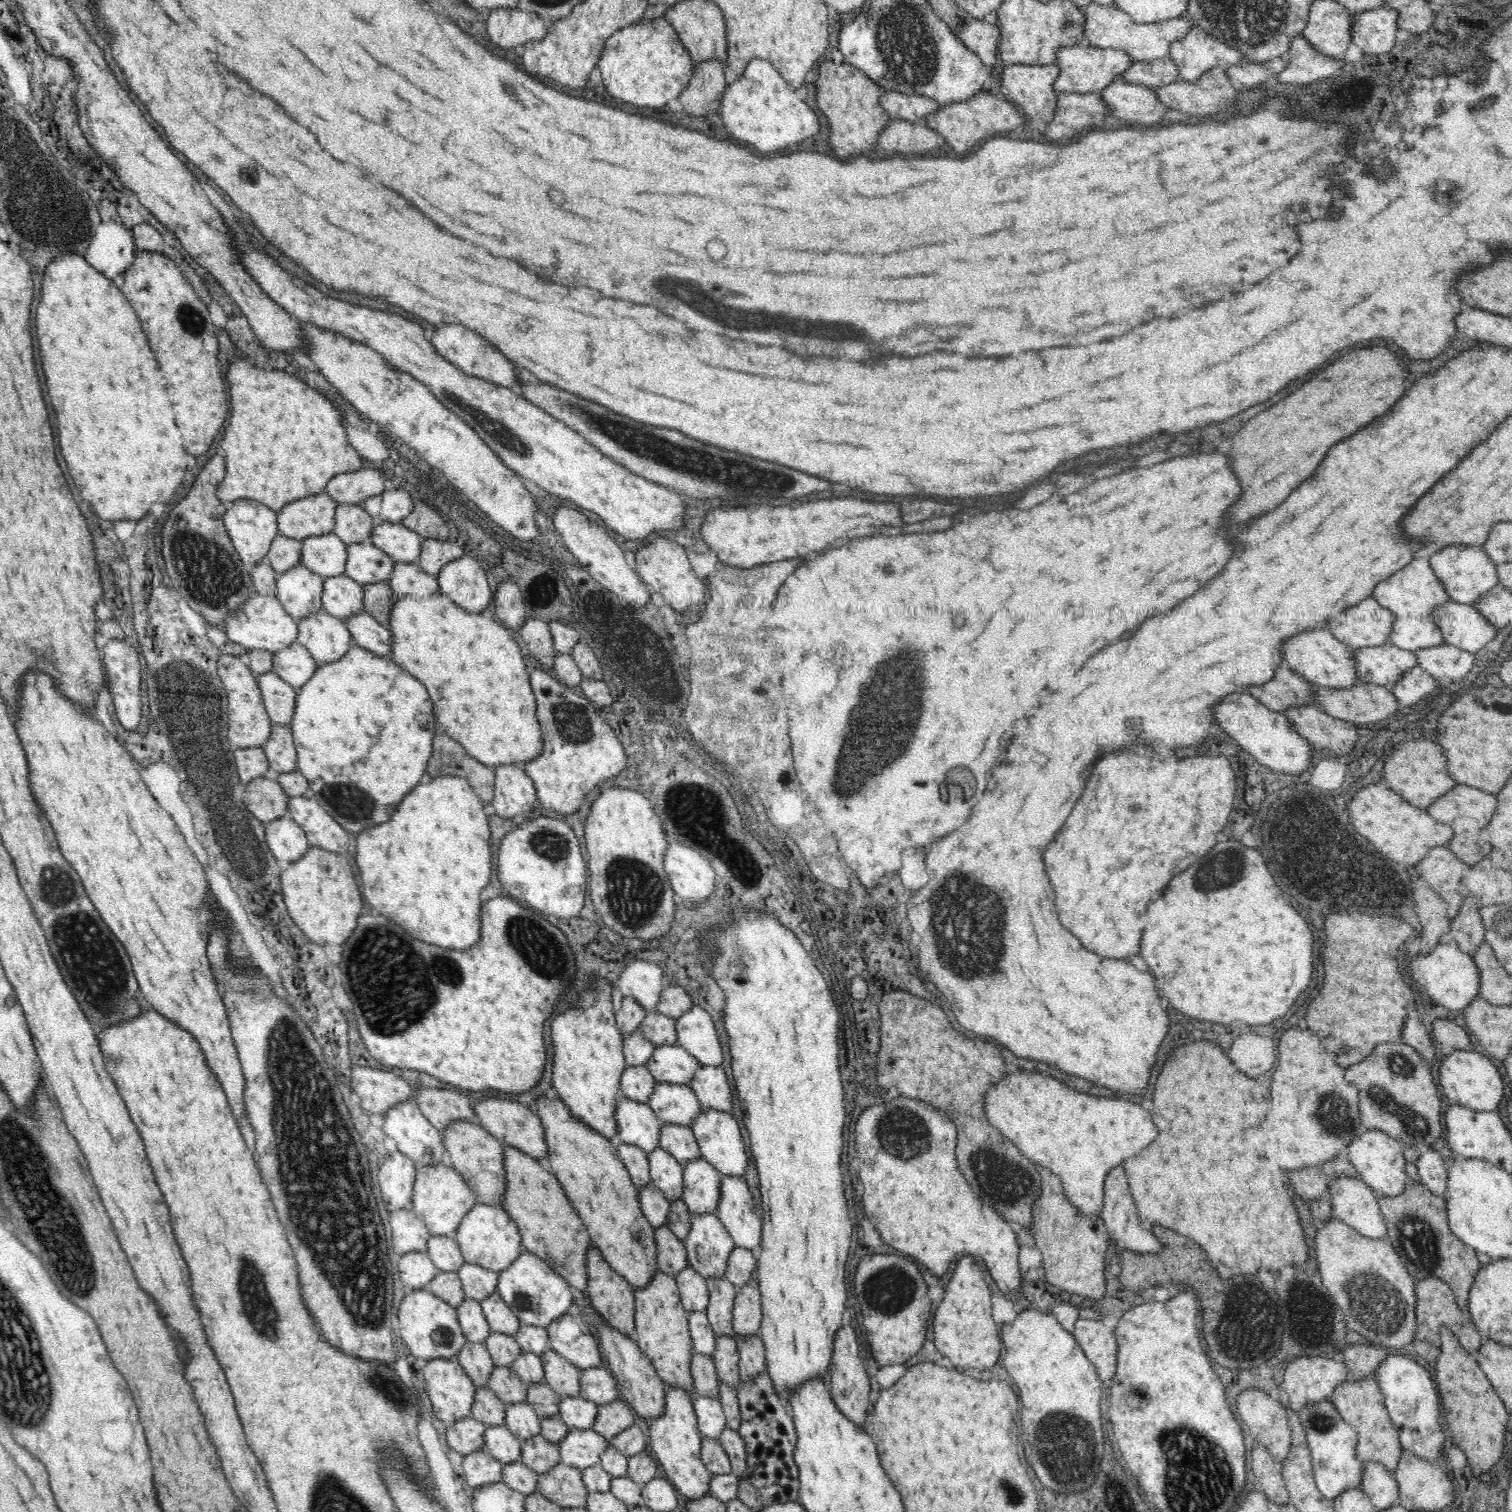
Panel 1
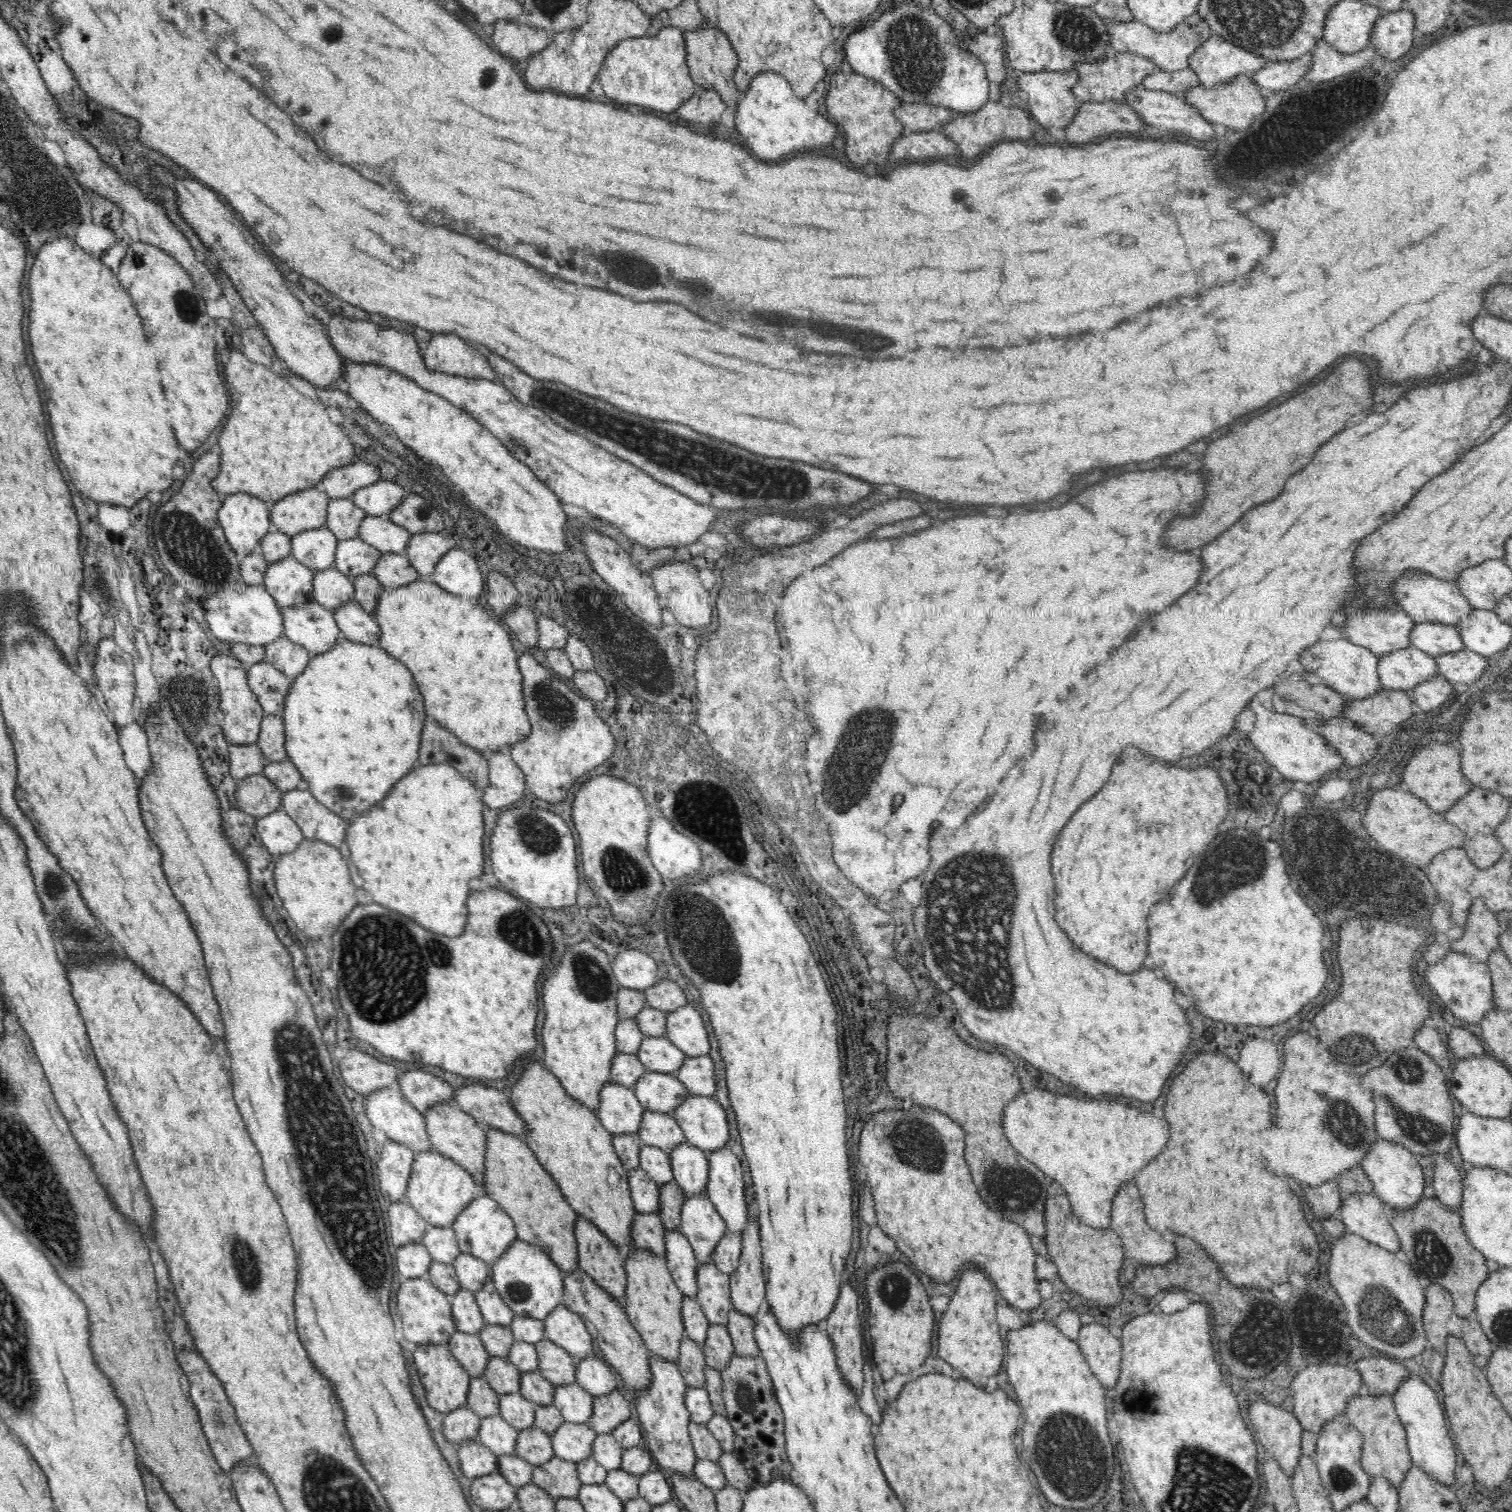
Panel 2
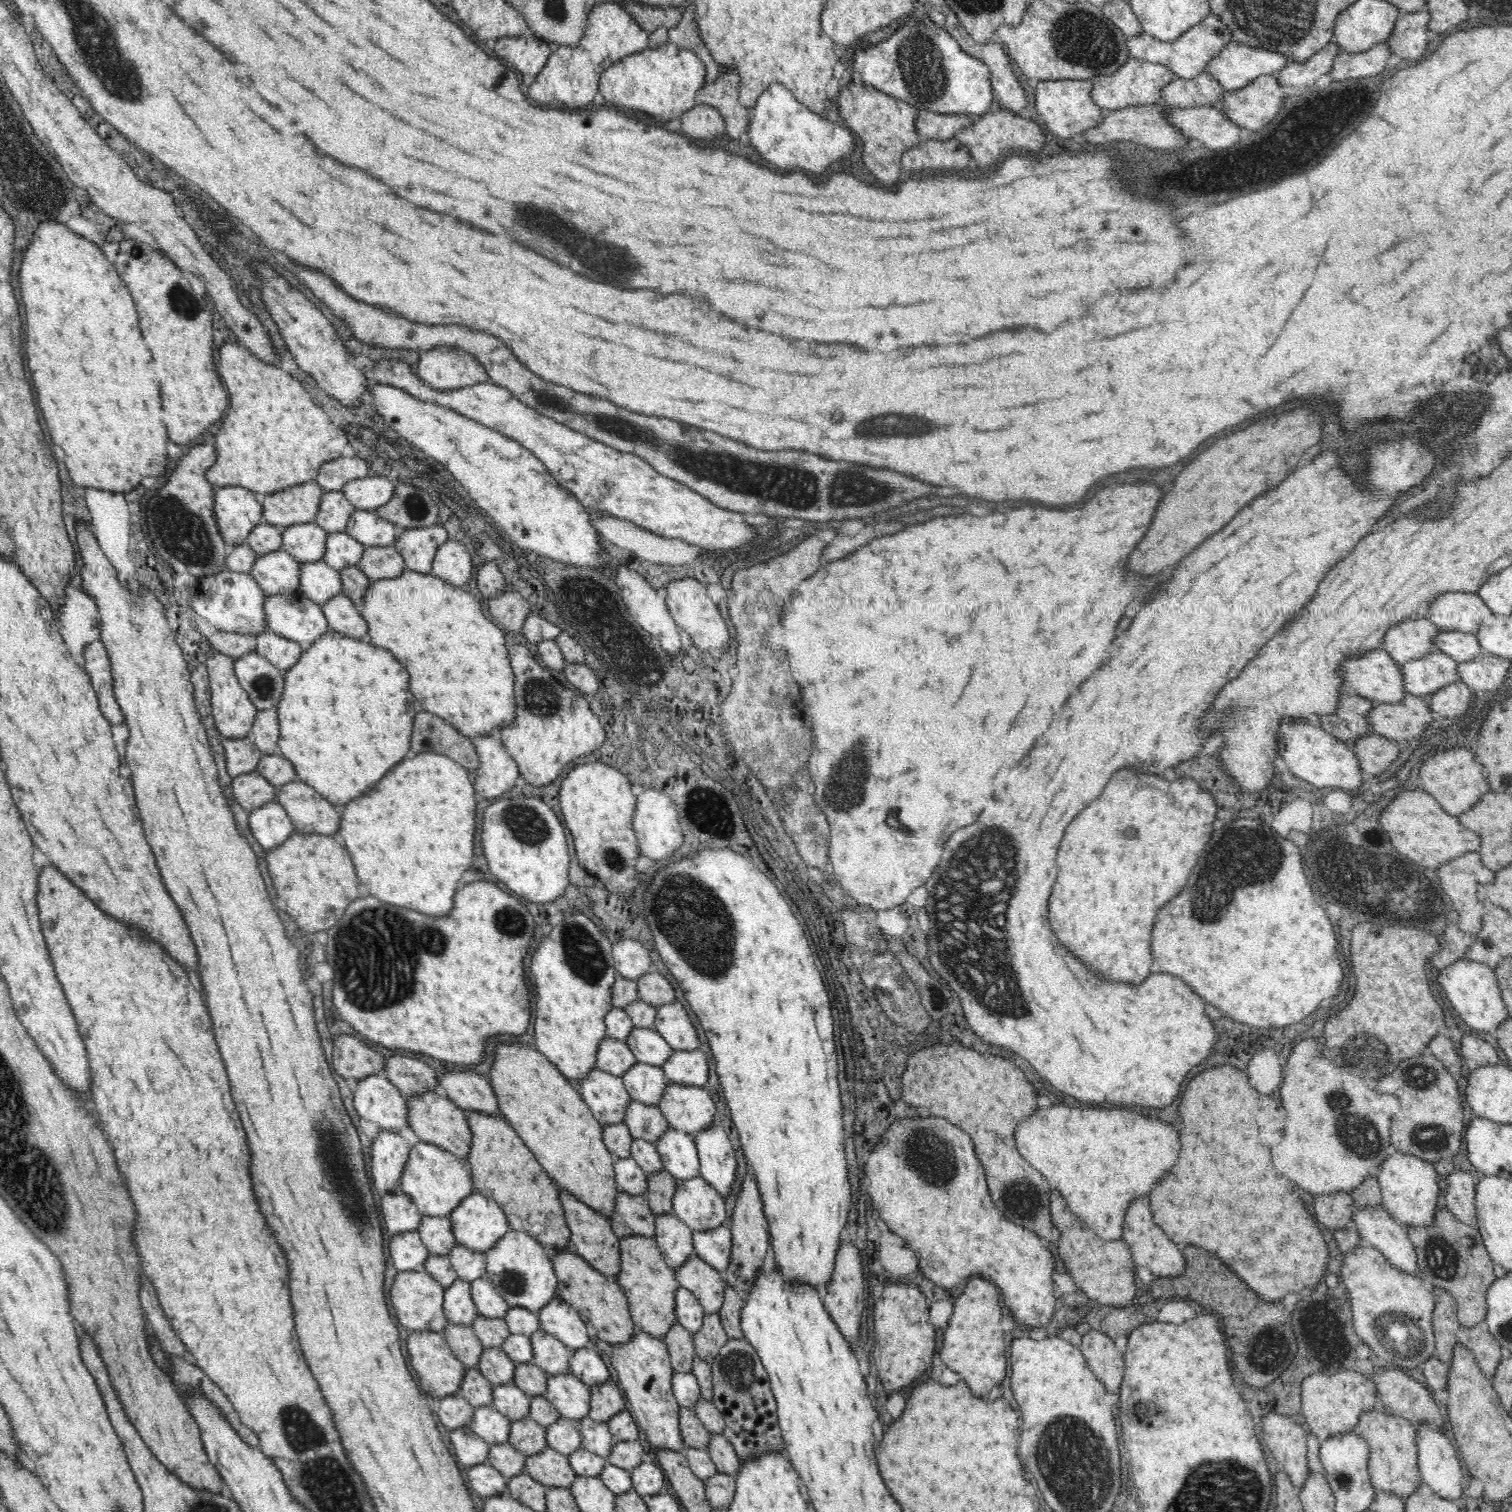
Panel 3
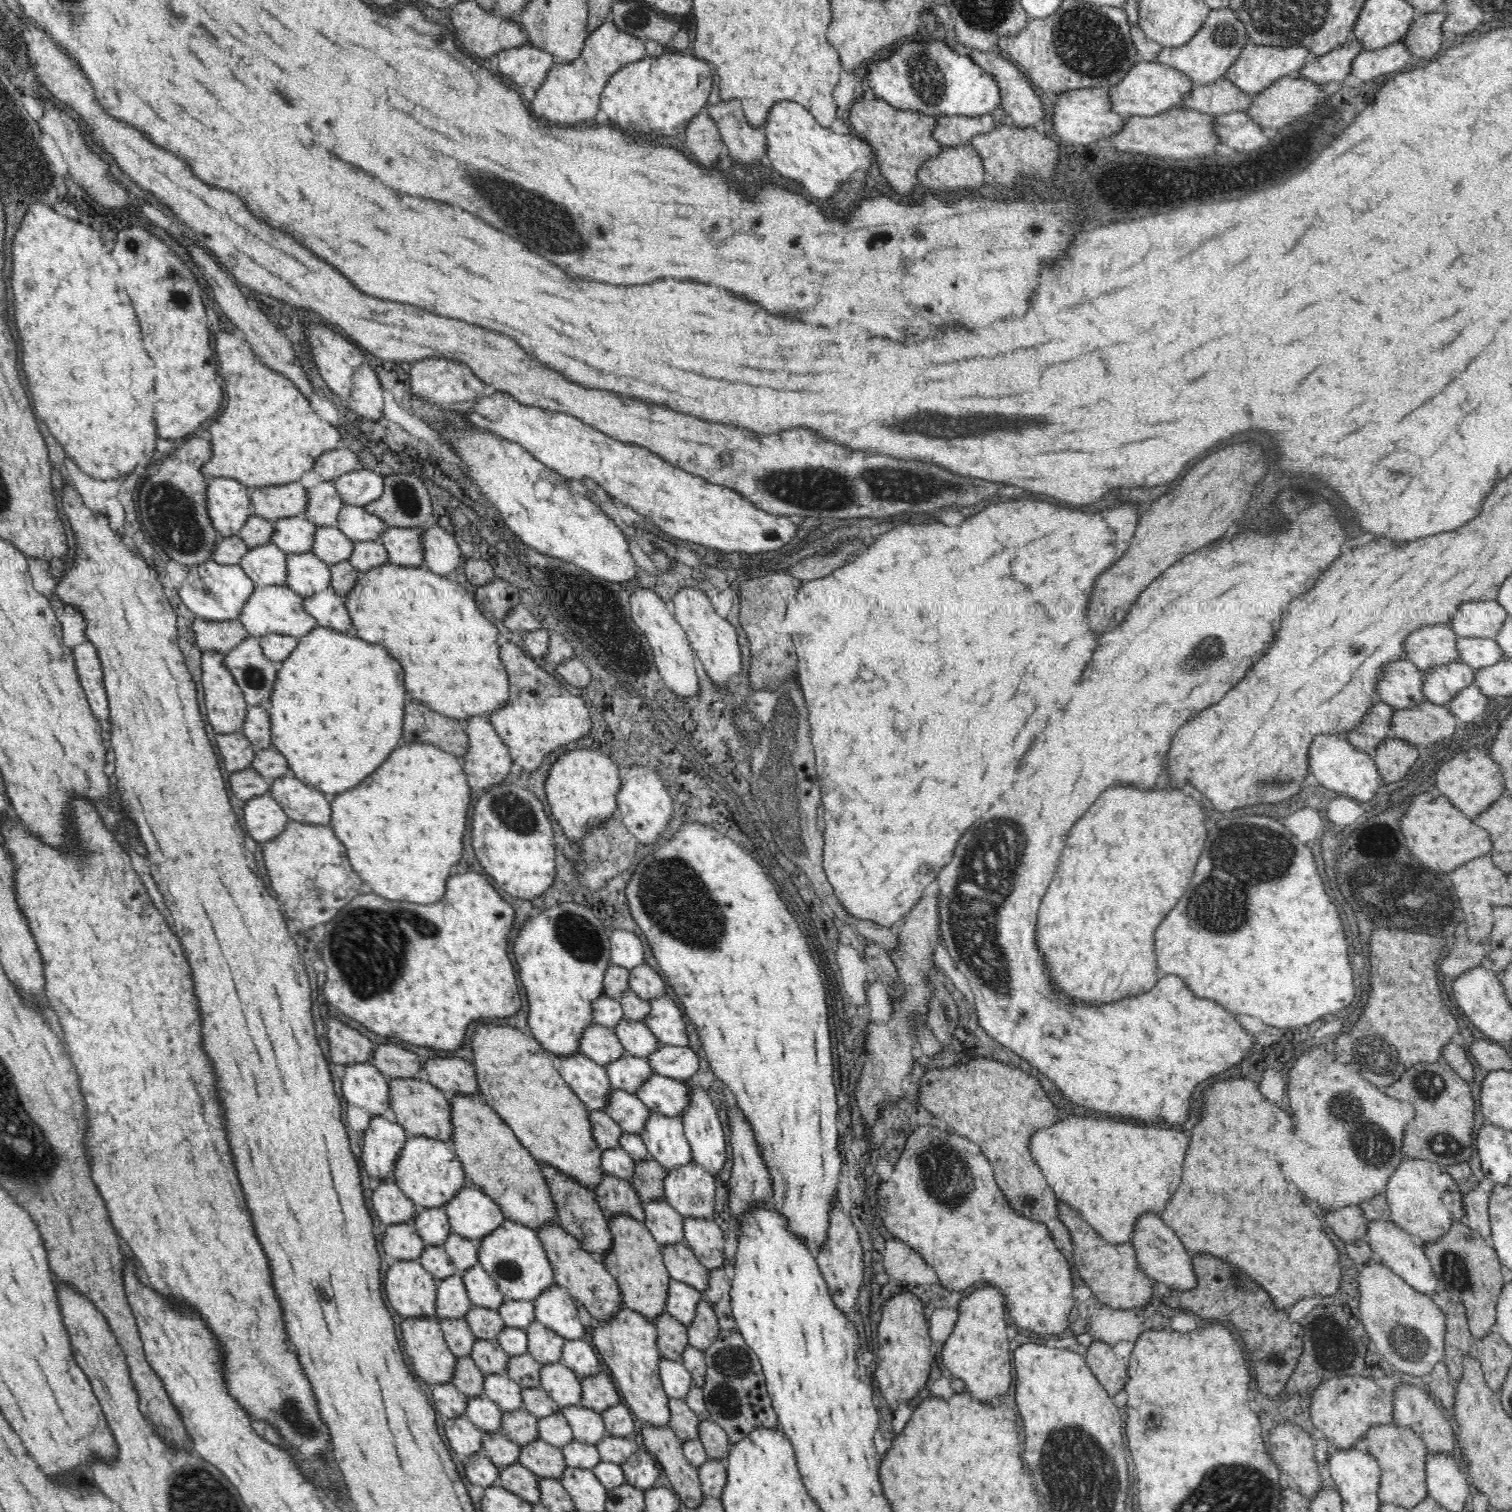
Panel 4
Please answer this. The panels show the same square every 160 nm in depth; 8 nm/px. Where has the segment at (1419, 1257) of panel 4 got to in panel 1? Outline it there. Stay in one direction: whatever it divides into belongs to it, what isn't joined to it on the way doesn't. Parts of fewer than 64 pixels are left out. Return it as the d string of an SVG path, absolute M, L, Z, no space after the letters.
M1348 1176L1330 1179L1330 1197L1335 1218L1374 1240L1388 1241L1387 1226L1379 1207L1379 1195L1362 1180Z

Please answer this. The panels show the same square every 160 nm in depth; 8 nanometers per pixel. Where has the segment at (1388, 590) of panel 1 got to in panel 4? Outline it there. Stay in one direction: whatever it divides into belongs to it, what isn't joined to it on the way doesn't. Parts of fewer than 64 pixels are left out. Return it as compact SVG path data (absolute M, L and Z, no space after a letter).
M1468 601L1452 617L1451 628L1458 637L1498 638L1508 612L1496 601Z

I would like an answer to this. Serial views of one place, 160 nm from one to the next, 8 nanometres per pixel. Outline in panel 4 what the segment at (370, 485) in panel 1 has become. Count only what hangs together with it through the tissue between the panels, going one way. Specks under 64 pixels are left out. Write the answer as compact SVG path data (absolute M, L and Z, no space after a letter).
M343 444L338 448L334 448L334 450L322 452L316 458L313 469L316 474L320 475L322 480L333 482L339 476L361 467L362 463L359 458L356 458L356 453L352 453Z

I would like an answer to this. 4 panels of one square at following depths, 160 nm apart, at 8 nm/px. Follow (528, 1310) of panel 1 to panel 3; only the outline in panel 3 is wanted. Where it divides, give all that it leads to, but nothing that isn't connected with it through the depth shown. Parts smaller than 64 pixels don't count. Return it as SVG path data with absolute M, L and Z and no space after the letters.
M511 1228L484 1254L486 1276L495 1284L510 1307L538 1312L556 1295L558 1279L551 1262L551 1253L533 1236Z

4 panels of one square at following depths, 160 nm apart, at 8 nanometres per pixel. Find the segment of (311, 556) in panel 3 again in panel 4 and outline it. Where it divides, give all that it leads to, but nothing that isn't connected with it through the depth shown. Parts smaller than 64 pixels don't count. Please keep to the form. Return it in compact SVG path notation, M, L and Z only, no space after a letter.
M288 516L288 518L276 518L271 521L274 532L271 542L285 553L311 552L312 540L316 525L310 522L305 516Z

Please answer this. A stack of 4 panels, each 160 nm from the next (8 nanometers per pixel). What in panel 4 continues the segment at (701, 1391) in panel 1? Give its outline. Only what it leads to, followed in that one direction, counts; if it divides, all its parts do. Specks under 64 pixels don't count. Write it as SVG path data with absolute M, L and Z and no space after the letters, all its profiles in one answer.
M664 1312L653 1319L657 1330L657 1345L661 1356L668 1360L681 1361L687 1342L687 1327L684 1323Z

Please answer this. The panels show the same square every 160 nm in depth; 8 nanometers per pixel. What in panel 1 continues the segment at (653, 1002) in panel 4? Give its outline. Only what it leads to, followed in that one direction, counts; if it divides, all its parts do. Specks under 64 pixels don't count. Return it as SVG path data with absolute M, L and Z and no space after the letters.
M692 1005L676 1021L676 1042L706 1066L721 1066L724 1054L710 1014Z

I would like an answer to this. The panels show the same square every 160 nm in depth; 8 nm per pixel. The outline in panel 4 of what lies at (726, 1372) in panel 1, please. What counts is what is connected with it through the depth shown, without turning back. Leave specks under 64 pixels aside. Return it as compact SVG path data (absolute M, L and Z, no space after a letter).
M700 1300L694 1308L694 1318L687 1326L687 1342L694 1348L705 1351L716 1340L718 1330L717 1314L712 1306Z

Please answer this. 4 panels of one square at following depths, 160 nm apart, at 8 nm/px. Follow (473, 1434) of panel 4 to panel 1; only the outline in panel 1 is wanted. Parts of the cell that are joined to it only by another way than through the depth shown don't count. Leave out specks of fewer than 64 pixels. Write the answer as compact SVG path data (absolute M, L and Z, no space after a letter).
M485 1449L463 1455L460 1468L463 1472L462 1480L472 1488L498 1482L502 1478L502 1463Z

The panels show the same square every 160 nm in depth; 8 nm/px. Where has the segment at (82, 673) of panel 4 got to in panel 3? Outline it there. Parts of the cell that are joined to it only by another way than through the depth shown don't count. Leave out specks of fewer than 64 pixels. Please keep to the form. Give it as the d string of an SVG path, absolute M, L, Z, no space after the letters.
M96 640L84 650L85 664L83 669L88 673L93 690L96 692L98 706L102 715L112 724L120 724L124 721L124 715L116 703L112 686L112 673L110 660L102 642Z

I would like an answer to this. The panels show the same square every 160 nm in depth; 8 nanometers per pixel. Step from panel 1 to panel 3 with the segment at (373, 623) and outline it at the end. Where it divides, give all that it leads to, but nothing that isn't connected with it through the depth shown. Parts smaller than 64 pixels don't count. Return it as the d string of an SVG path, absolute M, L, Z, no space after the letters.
M336 594L328 598L320 604L320 608L328 621L329 629L354 639L360 639L367 634L366 621L346 595Z

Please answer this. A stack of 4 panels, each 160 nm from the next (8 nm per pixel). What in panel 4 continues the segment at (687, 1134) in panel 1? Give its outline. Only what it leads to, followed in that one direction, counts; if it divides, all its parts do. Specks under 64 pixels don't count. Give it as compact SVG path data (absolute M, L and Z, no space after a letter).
M610 1088L606 1107L602 1110L616 1122L624 1133L639 1134L651 1111L635 1093Z

